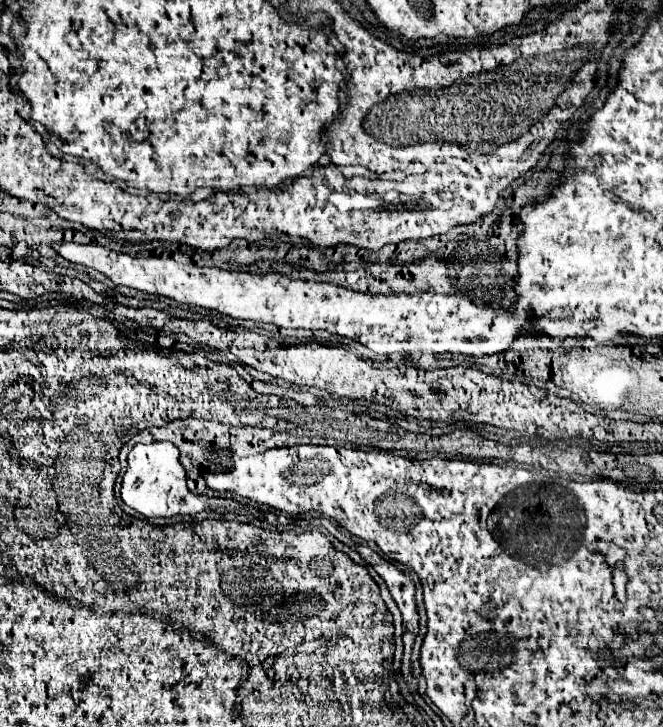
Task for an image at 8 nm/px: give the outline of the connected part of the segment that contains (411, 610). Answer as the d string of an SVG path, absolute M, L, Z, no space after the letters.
M323 518L321 525L344 545L355 549L364 561L381 575L381 579L385 581L391 597L395 599L395 603L403 615L403 625L407 631L407 633L403 633L403 645L405 645L405 653L409 653L413 647L413 639L419 633L419 615L417 615L417 607L415 607L415 585L413 585L413 581L377 552L367 546L356 545L338 528L335 528L329 519Z

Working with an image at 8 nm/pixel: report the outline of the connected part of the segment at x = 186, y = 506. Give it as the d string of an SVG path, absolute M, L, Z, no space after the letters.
M137 443L127 455L127 471L121 483L121 499L125 505L135 509L147 519L155 517L173 517L173 515L195 515L203 509L219 509L225 511L227 505L237 509L245 509L243 503L233 499L219 499L219 497L203 497L191 495L185 485L183 467L179 467L179 449L173 443Z

